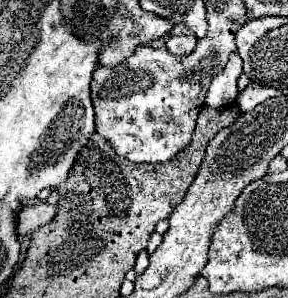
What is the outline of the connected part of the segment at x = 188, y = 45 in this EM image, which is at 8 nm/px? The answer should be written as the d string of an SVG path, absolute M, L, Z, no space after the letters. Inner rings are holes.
M174 34L166 40L166 48L170 54L176 54L176 56L186 56L190 52L194 52L196 48L196 42L198 38L194 34Z

